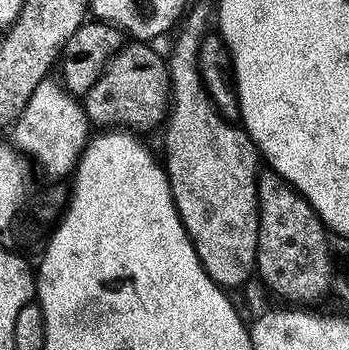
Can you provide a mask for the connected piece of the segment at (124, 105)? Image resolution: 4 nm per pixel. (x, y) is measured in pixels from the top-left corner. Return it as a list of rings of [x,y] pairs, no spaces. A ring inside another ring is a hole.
[[[131,40],[126,44],[128,46],[116,58],[114,55],[107,62],[99,79],[87,91],[85,113],[92,123],[111,122],[107,124],[122,124],[136,131],[151,130],[155,126],[155,106],[166,107],[171,96],[167,58],[160,57],[154,45],[146,42]]]

